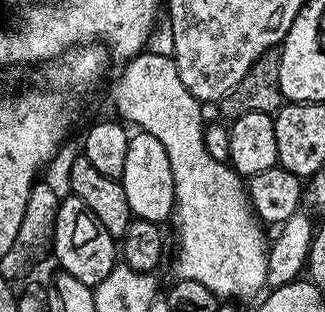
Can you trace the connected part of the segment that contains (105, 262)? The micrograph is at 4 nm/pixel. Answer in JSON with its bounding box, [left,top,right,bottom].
[54,196,118,288]

